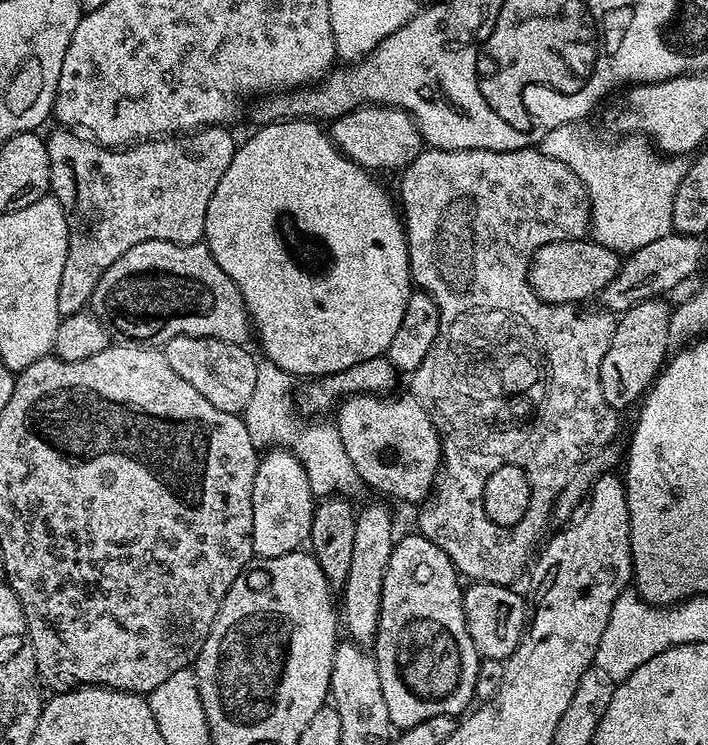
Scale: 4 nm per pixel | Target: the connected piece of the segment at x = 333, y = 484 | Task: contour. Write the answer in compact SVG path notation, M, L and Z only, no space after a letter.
M267 358L257 359L256 369L258 378L254 382L254 394L250 394L250 402L246 402L242 413L246 430L250 430L250 442L257 446L268 446L264 444L270 443L272 436L292 436L291 451L302 462L306 478L310 478L313 497L323 498L339 494L356 498L360 491L365 491L366 485L358 470L354 470L354 462L350 462L350 457L346 454L346 446L342 446L342 438L335 423L305 422L299 411L293 407L294 377Z

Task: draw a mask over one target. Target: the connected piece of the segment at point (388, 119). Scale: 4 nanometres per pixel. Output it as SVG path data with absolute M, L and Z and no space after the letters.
M365 104L337 116L326 128L328 137L332 139L338 151L350 157L356 164L369 170L376 168L396 168L403 170L425 147L424 139L409 112L400 108L389 108L386 104Z

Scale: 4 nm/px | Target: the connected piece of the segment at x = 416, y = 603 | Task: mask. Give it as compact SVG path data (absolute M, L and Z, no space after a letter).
M401 535L395 541L390 566L386 566L386 578L382 578L382 610L374 655L382 694L386 697L386 710L390 710L390 722L397 729L418 726L418 722L426 722L426 718L456 718L469 711L475 697L475 679L478 678L482 657L470 639L470 630L466 630L461 577L448 555L425 536Z

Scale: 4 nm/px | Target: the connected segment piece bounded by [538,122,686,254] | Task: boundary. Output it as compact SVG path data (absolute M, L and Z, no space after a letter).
M577 122L558 126L558 130L550 130L550 134L542 138L538 147L542 154L558 162L566 162L566 166L570 166L570 170L574 170L574 174L578 174L578 178L586 186L592 207L591 239L616 253L630 254L649 242L667 236L672 231L674 194L684 177L685 161L680 158L665 158L639 134L624 134L616 138L620 140L608 141L595 136L586 125L587 123Z

